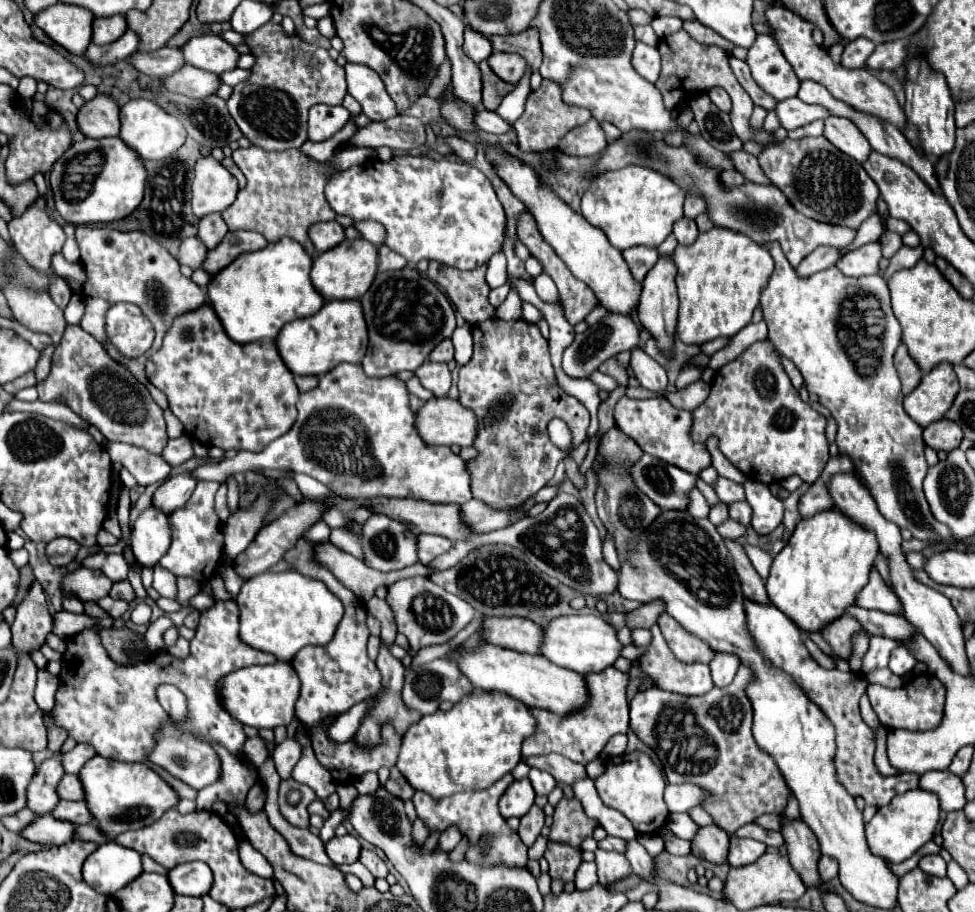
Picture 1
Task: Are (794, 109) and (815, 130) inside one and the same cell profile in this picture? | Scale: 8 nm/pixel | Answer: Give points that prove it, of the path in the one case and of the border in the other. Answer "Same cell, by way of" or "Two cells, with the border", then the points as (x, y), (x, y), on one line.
Two cells, with the border (788, 132), (795, 129), (799, 129), (799, 127), (804, 127), (805, 125), (812, 123), (813, 121), (824, 120)

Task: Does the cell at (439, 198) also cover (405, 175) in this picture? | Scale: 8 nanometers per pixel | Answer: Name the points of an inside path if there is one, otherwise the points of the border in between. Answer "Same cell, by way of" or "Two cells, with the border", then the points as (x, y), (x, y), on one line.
Same cell, by way of (421, 184)

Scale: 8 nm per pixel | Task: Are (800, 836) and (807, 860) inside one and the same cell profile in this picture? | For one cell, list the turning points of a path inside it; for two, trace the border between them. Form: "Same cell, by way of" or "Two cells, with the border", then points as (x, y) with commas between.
Same cell, by way of (804, 848)

